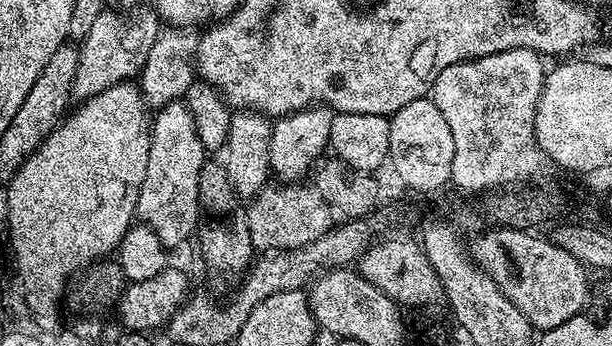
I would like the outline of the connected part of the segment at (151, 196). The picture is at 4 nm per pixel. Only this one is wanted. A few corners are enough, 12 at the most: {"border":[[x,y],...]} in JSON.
{"border":[[183,99],[150,124],[136,211],[180,244],[202,220],[206,149]]}

